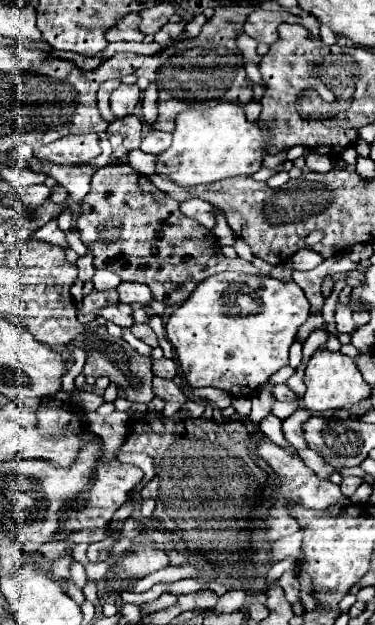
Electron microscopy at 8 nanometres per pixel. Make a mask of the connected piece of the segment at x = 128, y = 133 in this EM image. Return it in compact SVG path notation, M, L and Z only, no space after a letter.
M128 115L124 119L114 119L108 127L110 133L122 135L129 151L140 148L142 142L142 119L136 115Z

